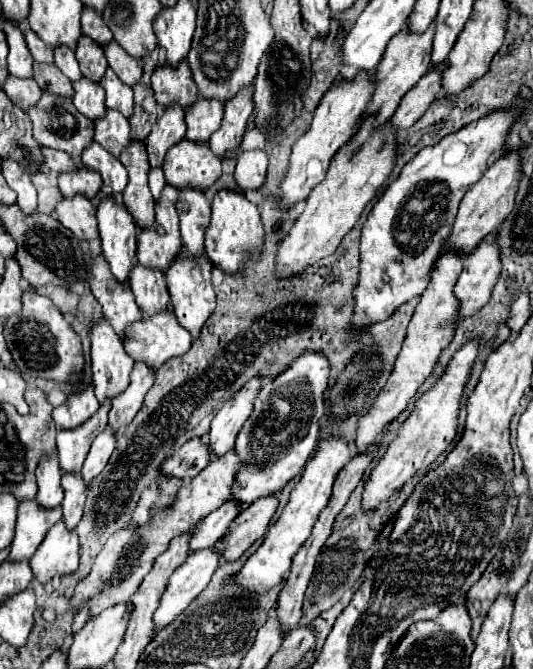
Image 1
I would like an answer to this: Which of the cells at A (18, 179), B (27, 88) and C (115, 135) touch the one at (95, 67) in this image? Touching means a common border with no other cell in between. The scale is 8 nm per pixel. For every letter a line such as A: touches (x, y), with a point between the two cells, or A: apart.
A: apart
B: apart
C: apart

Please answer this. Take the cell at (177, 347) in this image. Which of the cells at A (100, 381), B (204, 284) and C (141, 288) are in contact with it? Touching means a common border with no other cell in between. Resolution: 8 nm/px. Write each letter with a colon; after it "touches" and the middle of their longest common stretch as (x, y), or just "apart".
A: touches (127, 351)
B: touches (181, 324)
C: touches (156, 312)

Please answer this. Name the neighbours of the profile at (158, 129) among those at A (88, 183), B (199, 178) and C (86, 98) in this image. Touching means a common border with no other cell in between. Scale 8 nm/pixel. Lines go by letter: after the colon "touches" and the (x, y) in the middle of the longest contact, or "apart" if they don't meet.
A: apart
B: touches (167, 151)
C: apart

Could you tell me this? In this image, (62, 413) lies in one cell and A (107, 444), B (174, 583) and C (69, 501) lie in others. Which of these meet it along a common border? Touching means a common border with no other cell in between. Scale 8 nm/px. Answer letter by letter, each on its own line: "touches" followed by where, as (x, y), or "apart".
A: apart
B: apart
C: apart

